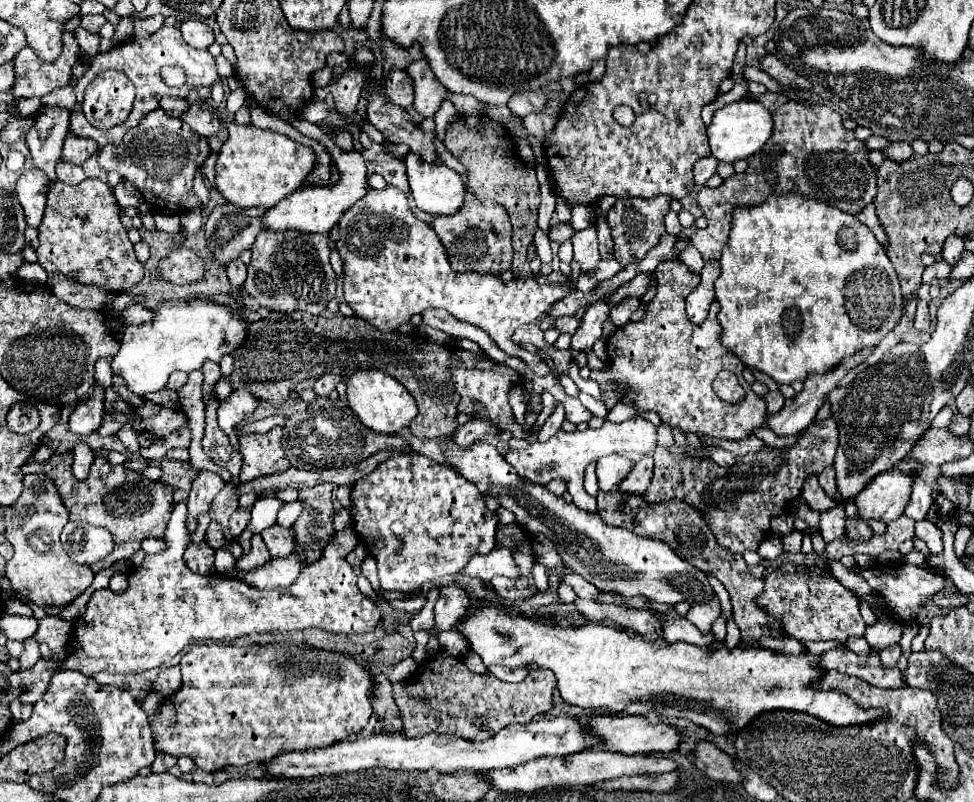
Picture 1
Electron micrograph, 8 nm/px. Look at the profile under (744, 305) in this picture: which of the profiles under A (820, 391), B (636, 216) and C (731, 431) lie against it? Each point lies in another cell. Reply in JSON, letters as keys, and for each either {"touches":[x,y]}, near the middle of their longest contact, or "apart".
{"A":{"touches":[839,364]},"B":"apart","C":{"touches":[719,336]}}

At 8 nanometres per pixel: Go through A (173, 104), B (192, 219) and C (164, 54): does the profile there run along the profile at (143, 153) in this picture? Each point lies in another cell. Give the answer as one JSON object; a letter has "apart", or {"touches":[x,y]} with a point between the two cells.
{"A":{"touches":[168,113]},"B":{"touches":[190,209]},"C":{"touches":[146,114]}}

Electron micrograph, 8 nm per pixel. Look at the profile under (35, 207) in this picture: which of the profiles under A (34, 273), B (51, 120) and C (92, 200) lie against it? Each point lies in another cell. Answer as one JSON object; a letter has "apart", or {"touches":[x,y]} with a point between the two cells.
{"A":"apart","B":{"touches":[41,171]},"C":{"touches":[45,204]}}

